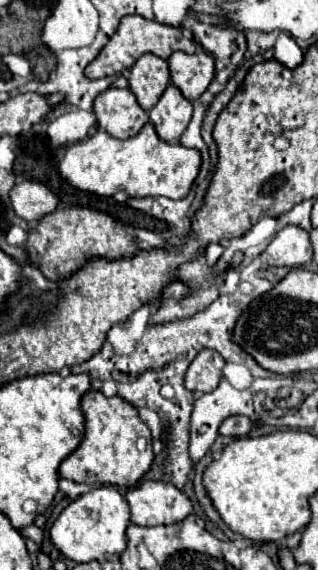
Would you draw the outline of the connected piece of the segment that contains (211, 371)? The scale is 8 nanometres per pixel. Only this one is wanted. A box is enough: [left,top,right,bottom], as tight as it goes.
[185,351,225,393]

